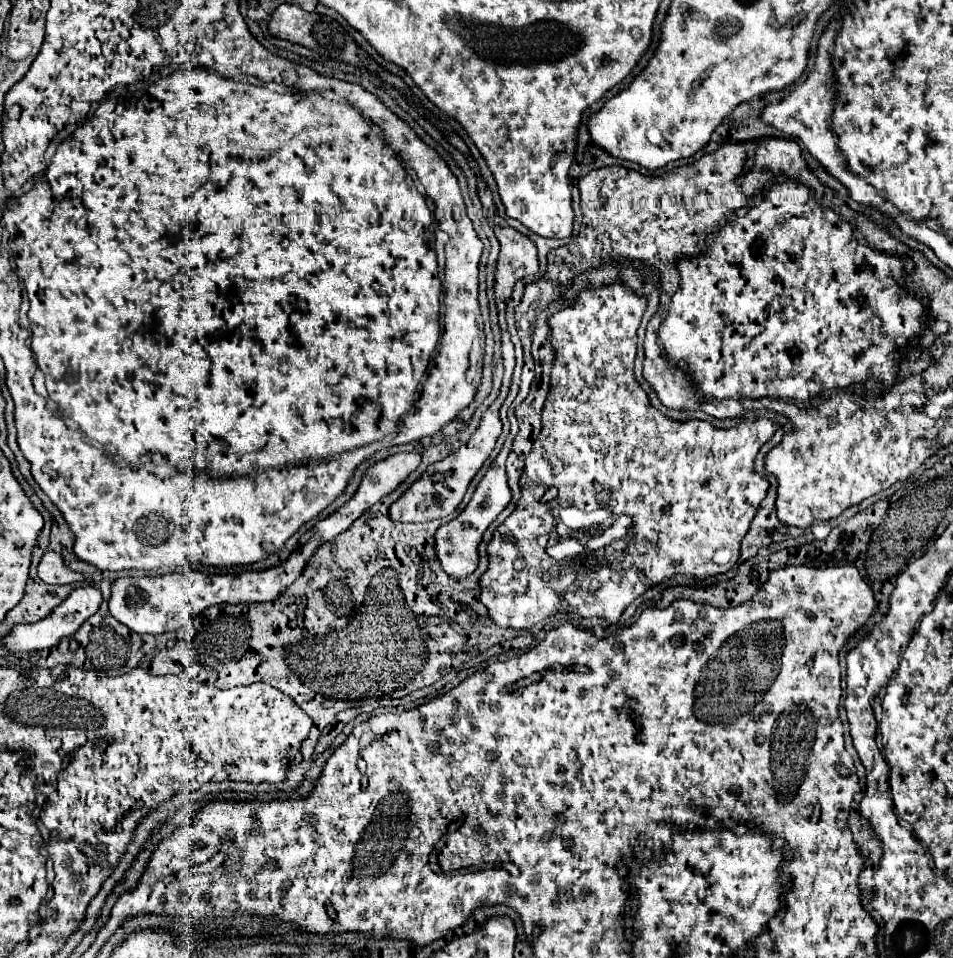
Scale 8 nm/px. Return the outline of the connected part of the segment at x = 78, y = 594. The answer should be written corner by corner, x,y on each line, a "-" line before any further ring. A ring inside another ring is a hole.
84,585
84,587
78,587
74,589
66,601
62,601
54,611
52,615
48,615
46,619
38,621
38,623
32,623
32,625
16,625
12,629
12,633
8,637
4,637
4,645
10,649
10,651
36,651
36,649
46,649
46,647
52,647
56,645
62,637
68,637
72,635
74,631
78,631
78,627
88,619
92,617
98,607
102,603
102,593
98,587
94,585

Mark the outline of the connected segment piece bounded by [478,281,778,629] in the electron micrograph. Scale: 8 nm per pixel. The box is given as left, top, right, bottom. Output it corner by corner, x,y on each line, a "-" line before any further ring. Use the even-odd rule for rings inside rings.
616,281
612,285
604,285
604,287
588,287
584,289
576,301
554,313
552,317
548,317
548,325
550,325
550,341
552,341
552,351
554,351
554,367
550,373
550,395
546,399
546,405
542,409
542,431
536,437
530,455
526,457
524,463
524,471
520,475
520,501
516,505
516,509
510,513
510,517
494,531
494,537
488,545
488,569
486,573
478,579
480,585
480,601
486,605
488,609
488,617
500,625
500,627
514,627
514,629
528,629
534,627
538,621
542,621
544,617
550,617
552,613
560,613
560,611
578,611
582,617
602,617
608,623
616,623
620,619
620,615
624,613
624,609
638,597
642,595
646,589
658,585
660,581
674,577
676,573
684,573
688,577
708,577
708,575
718,575
718,573
726,573
730,571
738,557
740,557
740,543
744,539
744,535
750,529
750,521
754,519
760,503
766,497
766,491
770,487
768,479
760,477
754,471
754,459
760,451
760,447
770,441
770,437
776,433
778,425
766,417
754,419
754,421
742,421
736,427
730,429
716,429
712,427
708,421
698,421
698,419
690,419
690,421
674,421
670,417
666,417
664,413
660,413
658,409
654,409
650,405
650,399
646,395
646,391
638,385
636,377
634,377
634,359
636,359
636,347
638,347
638,337
636,337
636,329
640,327
642,315
646,311
646,297
636,295
630,287
626,287
624,283
-
596,485
596,495
598,499
602,499
602,503
606,503
608,509
612,509
614,513
626,513
630,519
634,519
636,523
636,541
634,543
610,543
608,547
602,547
602,551
594,551
594,553
586,553
578,559
564,559
564,561
554,561
548,557
548,561
540,561
540,543
538,543
538,531
536,531
536,521
530,525
520,521
520,511
538,511
538,499
544,497
544,493
550,487
556,489
568,489
572,491
574,487
584,487
584,491
590,491
590,487

